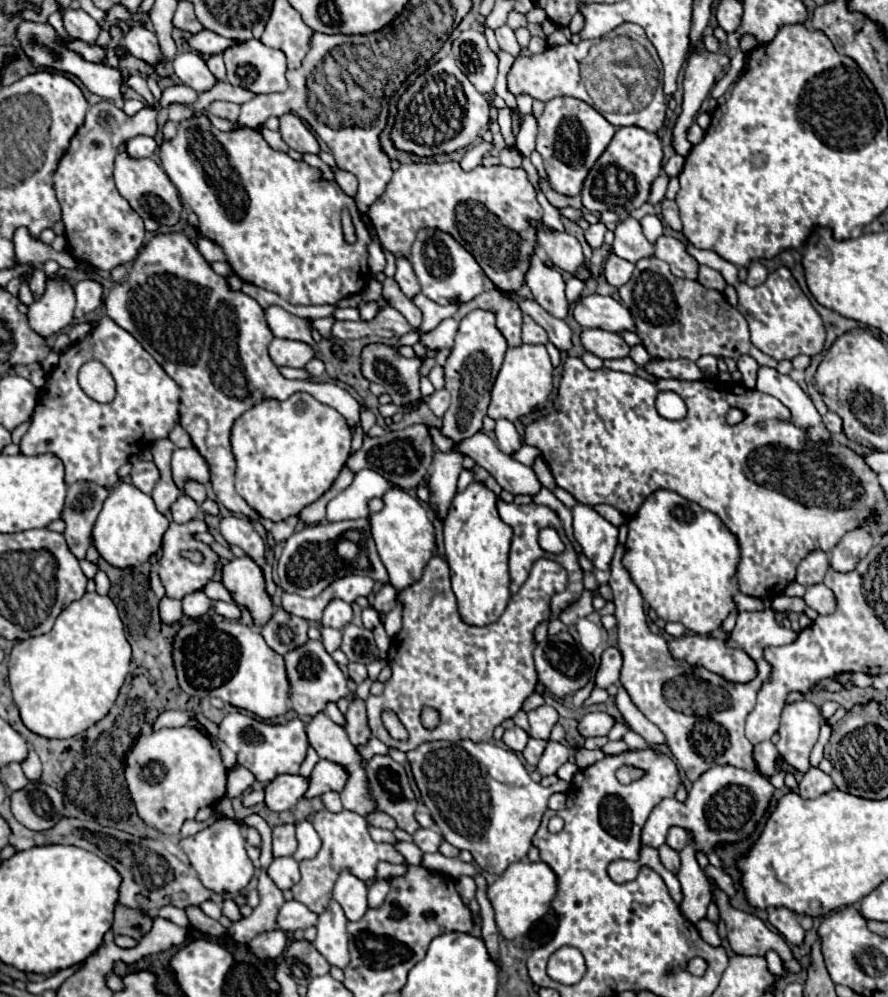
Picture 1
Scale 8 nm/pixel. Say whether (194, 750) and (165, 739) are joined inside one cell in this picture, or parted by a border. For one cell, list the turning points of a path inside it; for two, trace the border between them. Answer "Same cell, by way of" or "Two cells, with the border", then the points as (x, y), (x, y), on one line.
Same cell, by way of (177, 752)

